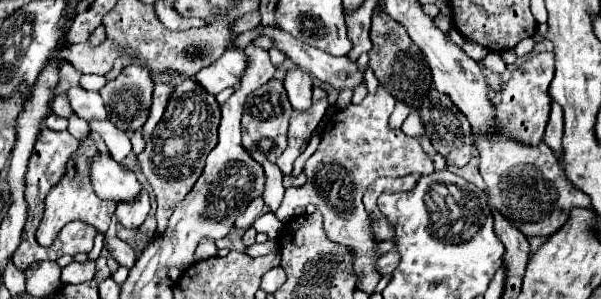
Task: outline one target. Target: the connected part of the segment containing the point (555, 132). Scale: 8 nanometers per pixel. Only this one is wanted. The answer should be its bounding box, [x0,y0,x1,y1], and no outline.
[544,101,564,157]

